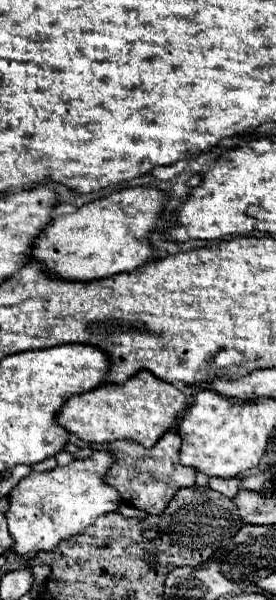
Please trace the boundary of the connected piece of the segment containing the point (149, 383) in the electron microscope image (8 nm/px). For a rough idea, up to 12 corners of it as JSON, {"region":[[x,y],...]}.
{"region":[[141,370],[69,398],[59,424],[87,442],[151,448],[187,400]]}

